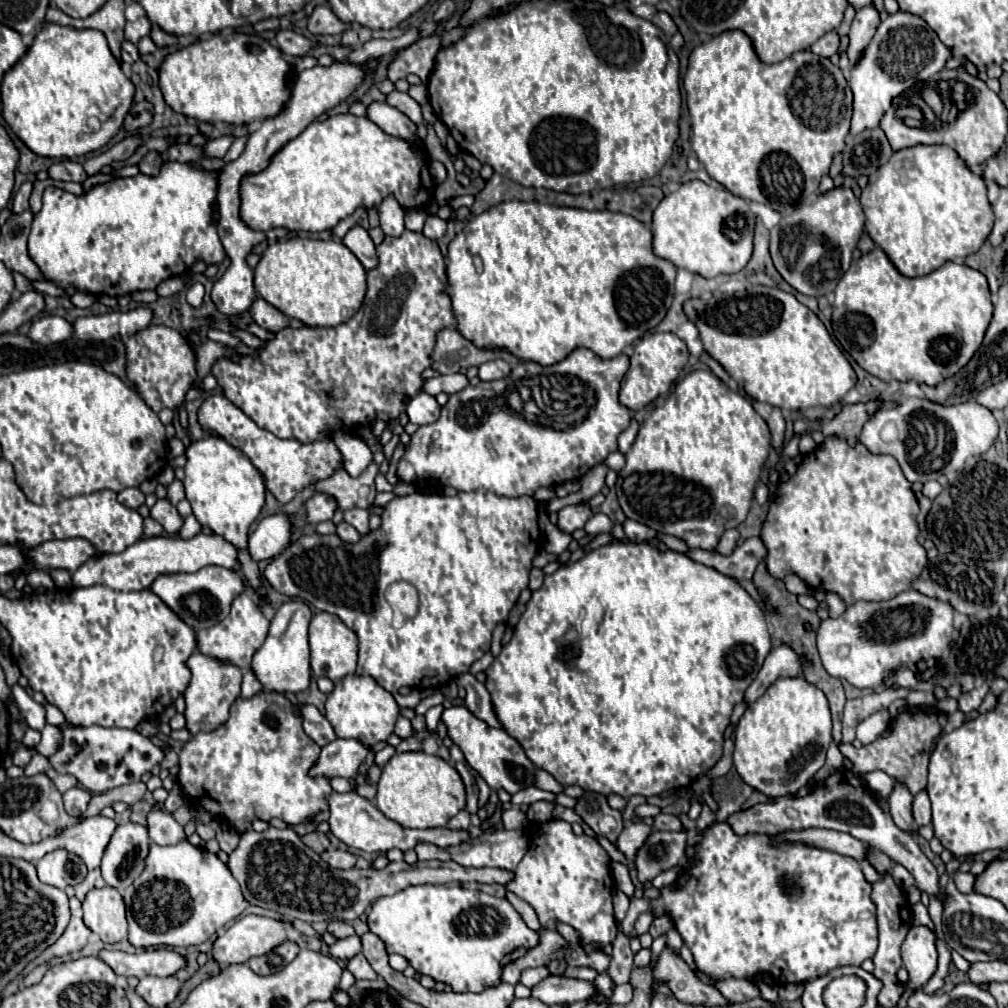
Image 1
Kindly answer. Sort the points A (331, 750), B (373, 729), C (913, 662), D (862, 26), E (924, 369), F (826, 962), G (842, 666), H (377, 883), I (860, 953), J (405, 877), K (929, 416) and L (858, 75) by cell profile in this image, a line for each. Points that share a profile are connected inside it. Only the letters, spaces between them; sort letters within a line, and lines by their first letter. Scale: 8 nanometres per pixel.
A
B
C G
D
E
F I
H J
K
L

